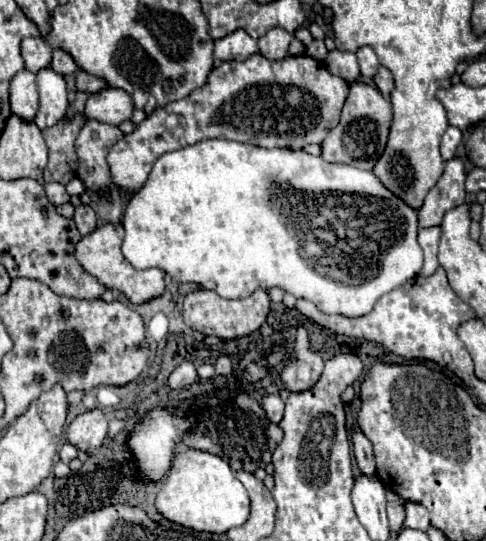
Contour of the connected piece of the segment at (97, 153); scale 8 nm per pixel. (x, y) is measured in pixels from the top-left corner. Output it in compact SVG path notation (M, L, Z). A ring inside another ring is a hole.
M88 120L76 140L76 154L78 154L78 178L90 190L108 188L110 170L106 164L108 150L122 138L118 126L102 124L96 120Z

